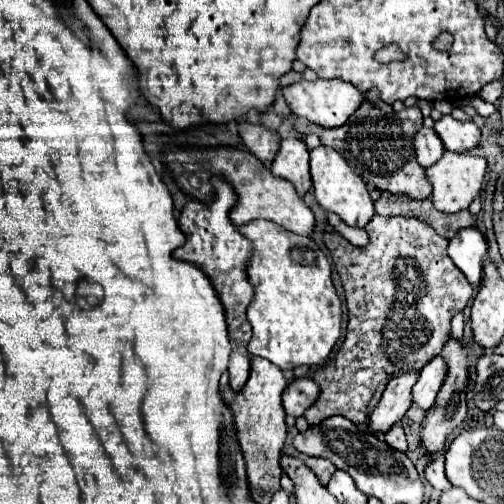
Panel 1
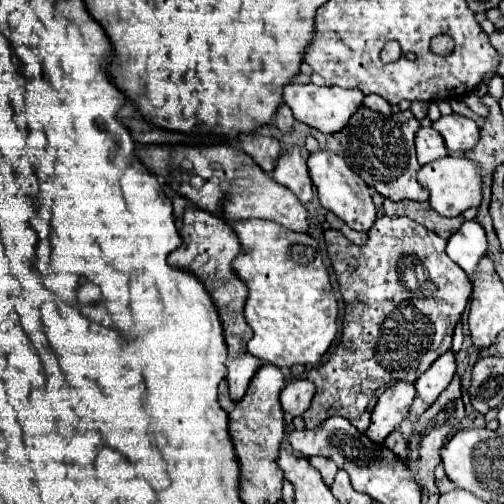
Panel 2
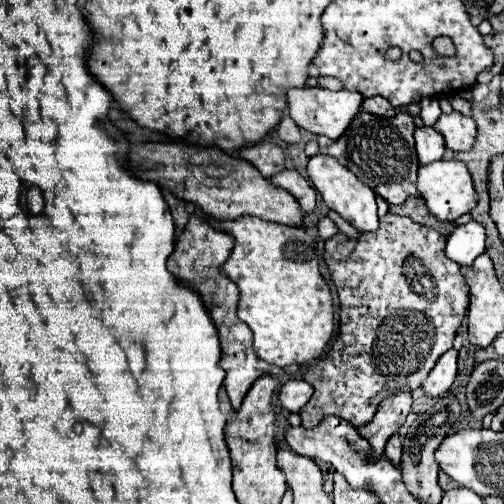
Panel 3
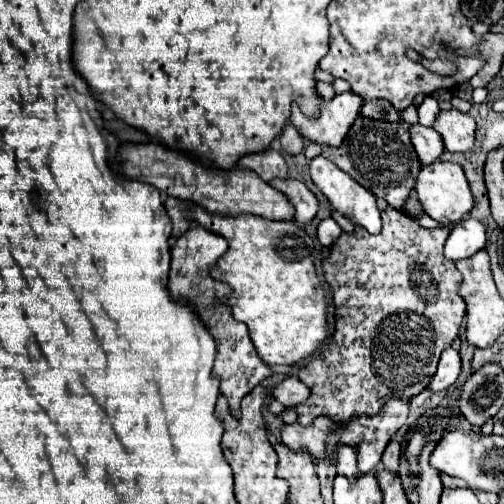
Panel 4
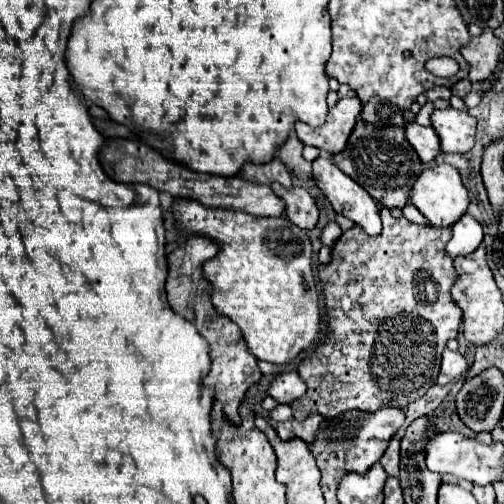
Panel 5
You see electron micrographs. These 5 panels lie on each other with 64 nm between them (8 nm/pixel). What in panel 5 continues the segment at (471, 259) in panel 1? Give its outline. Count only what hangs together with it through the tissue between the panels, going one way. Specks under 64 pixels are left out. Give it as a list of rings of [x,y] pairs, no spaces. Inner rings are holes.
[[[464,214],[452,226],[452,240],[448,242],[446,252],[452,258],[466,256],[466,254],[472,254],[480,244],[482,244],[482,226],[470,214]]]

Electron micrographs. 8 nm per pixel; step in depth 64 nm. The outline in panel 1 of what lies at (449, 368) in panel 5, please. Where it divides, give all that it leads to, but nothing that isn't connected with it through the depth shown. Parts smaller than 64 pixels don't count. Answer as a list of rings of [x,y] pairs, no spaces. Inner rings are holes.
[[[436,356],[436,360],[430,360],[420,372],[420,378],[414,384],[412,396],[414,396],[414,402],[420,404],[424,410],[432,408],[436,395],[444,382],[446,369],[444,358]]]

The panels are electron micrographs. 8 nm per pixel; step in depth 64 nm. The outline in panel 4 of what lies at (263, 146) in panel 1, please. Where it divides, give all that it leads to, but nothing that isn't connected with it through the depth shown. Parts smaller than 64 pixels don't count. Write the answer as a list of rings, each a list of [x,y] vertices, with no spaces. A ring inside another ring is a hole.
[[[272,148],[266,152],[248,154],[238,164],[244,170],[256,172],[264,182],[270,182],[272,178],[288,178],[288,168],[286,168],[284,156]]]

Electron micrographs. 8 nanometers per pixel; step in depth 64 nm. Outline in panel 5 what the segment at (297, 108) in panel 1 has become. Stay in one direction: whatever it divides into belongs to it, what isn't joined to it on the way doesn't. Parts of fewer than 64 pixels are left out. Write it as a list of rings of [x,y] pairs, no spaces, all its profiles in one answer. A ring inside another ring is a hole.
[[[356,96],[340,98],[338,104],[328,112],[328,120],[320,128],[310,128],[308,124],[296,124],[296,136],[302,144],[316,146],[328,154],[342,152],[346,148],[346,140],[356,126],[360,116],[362,102]]]

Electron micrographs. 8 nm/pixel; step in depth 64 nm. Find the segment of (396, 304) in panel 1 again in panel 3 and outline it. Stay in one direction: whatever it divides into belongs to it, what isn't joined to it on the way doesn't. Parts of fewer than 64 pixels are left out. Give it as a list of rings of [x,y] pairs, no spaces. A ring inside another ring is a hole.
[[[392,212],[380,218],[378,232],[362,232],[356,240],[338,232],[326,242],[324,260],[338,290],[340,328],[326,356],[318,358],[302,374],[314,388],[310,402],[298,412],[304,428],[314,428],[326,416],[338,416],[356,428],[368,424],[378,404],[390,394],[390,388],[402,380],[400,372],[392,378],[380,370],[410,370],[410,390],[416,390],[434,368],[436,360],[452,348],[456,330],[468,308],[468,286],[460,266],[444,256],[444,246],[446,238],[438,230]]]

